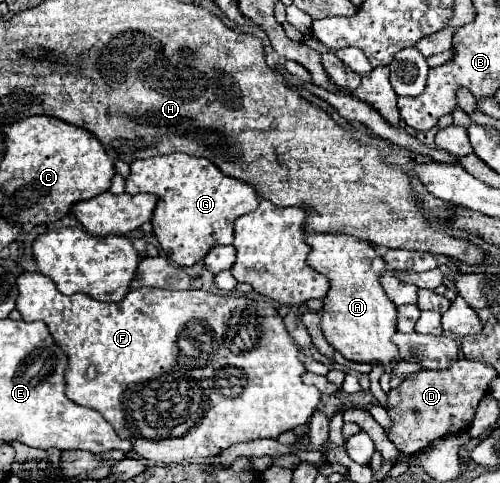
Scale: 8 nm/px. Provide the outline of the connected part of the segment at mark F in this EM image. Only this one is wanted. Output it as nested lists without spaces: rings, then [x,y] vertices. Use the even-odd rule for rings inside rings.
[[[22,273],[16,279],[18,285],[18,299],[16,299],[16,309],[20,311],[24,321],[42,321],[46,323],[52,339],[60,343],[60,347],[66,351],[68,357],[68,367],[64,373],[66,379],[66,395],[70,401],[76,405],[84,405],[90,409],[96,409],[104,415],[108,423],[116,429],[116,433],[122,439],[128,439],[132,443],[132,451],[140,459],[150,459],[156,463],[190,463],[192,459],[206,459],[222,453],[230,445],[242,443],[242,441],[254,441],[254,439],[276,439],[280,433],[288,429],[296,429],[298,425],[306,425],[312,413],[316,411],[320,403],[320,391],[316,387],[304,385],[300,375],[306,371],[302,361],[298,359],[300,347],[294,343],[290,333],[284,327],[282,317],[278,311],[262,299],[248,299],[246,295],[212,295],[206,291],[168,291],[168,289],[154,289],[154,287],[140,287],[130,291],[120,303],[104,303],[96,301],[88,295],[76,293],[72,297],[62,295],[52,279],[48,279],[42,273]]]

